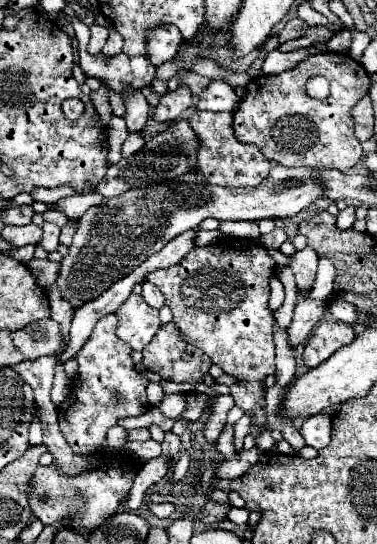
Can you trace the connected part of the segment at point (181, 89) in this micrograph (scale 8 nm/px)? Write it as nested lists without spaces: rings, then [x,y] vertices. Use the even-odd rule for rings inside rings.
[[[179,85],[175,91],[163,93],[155,107],[157,121],[175,121],[191,105],[191,91],[187,85]]]

